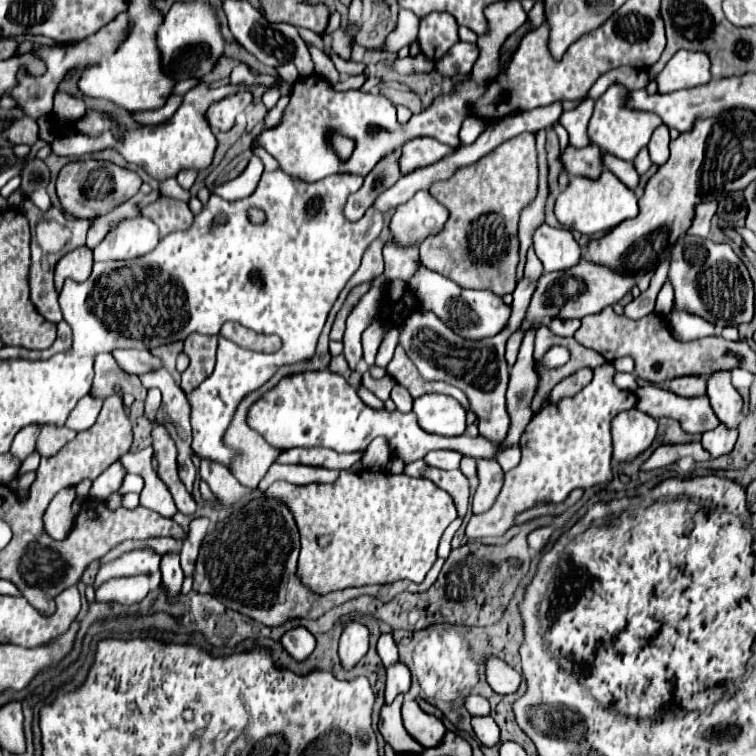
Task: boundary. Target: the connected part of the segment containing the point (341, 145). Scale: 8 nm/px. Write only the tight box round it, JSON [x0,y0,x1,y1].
[330,133,355,156]

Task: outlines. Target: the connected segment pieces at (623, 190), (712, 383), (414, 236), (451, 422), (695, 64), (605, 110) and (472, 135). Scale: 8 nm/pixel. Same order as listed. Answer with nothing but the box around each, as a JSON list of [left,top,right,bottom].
[[554,171,638,235],[706,371,742,429],[388,191,448,247],[414,395,466,436],[656,51,710,94],[588,83,662,147],[462,115,488,145]]

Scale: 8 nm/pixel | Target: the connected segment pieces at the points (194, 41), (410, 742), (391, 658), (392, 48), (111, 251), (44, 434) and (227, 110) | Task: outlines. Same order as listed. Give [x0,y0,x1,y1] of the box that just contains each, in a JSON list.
[[158,1,224,81],[378,695,424,753],[376,633,398,665],[382,9,418,53],[94,217,158,261],[36,425,76,457],[206,89,252,131]]

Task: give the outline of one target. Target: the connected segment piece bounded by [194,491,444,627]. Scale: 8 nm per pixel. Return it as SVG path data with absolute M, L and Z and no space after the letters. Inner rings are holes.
M256 491L256 497L250 499L242 509L234 513L234 523L218 523L216 531L208 533L202 541L200 555L196 559L194 571L194 589L200 593L208 593L218 597L226 607L248 615L264 625L280 625L290 617L306 617L318 619L328 609L348 601L358 595L372 595L380 601L390 601L400 591L422 593L426 591L438 577L444 559L436 559L434 567L428 571L422 583L412 581L394 581L386 585L364 585L332 591L326 595L312 593L298 577L296 577L296 561L300 551L300 535L296 529L296 521L286 503L274 497L264 497L262 491ZM272 539L272 547L270 547Z

